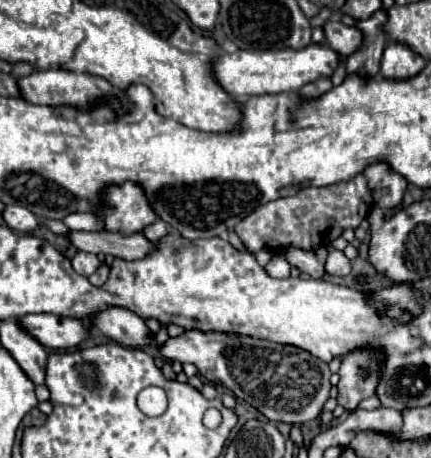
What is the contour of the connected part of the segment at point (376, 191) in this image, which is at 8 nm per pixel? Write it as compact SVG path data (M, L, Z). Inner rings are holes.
M386 162L370 164L370 168L364 170L364 176L368 178L368 186L372 190L376 206L388 210L402 202L406 190L406 178L394 172Z

